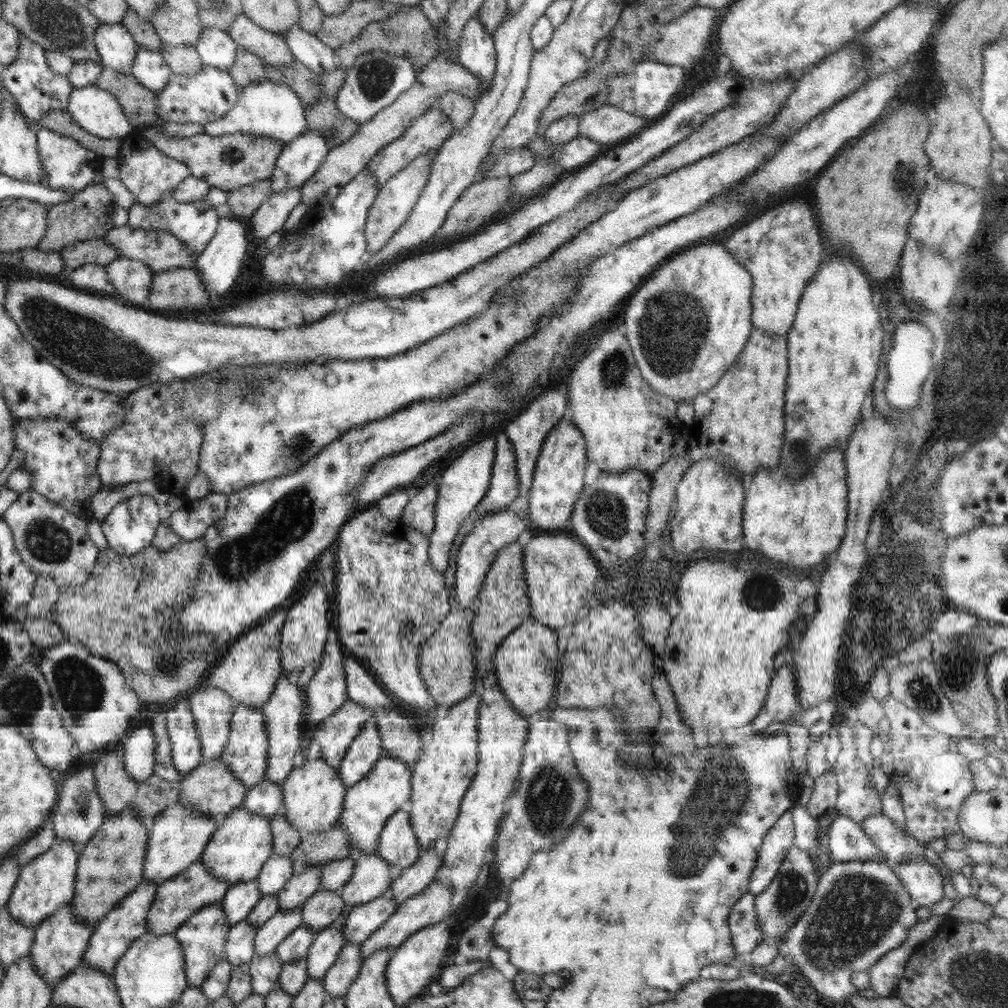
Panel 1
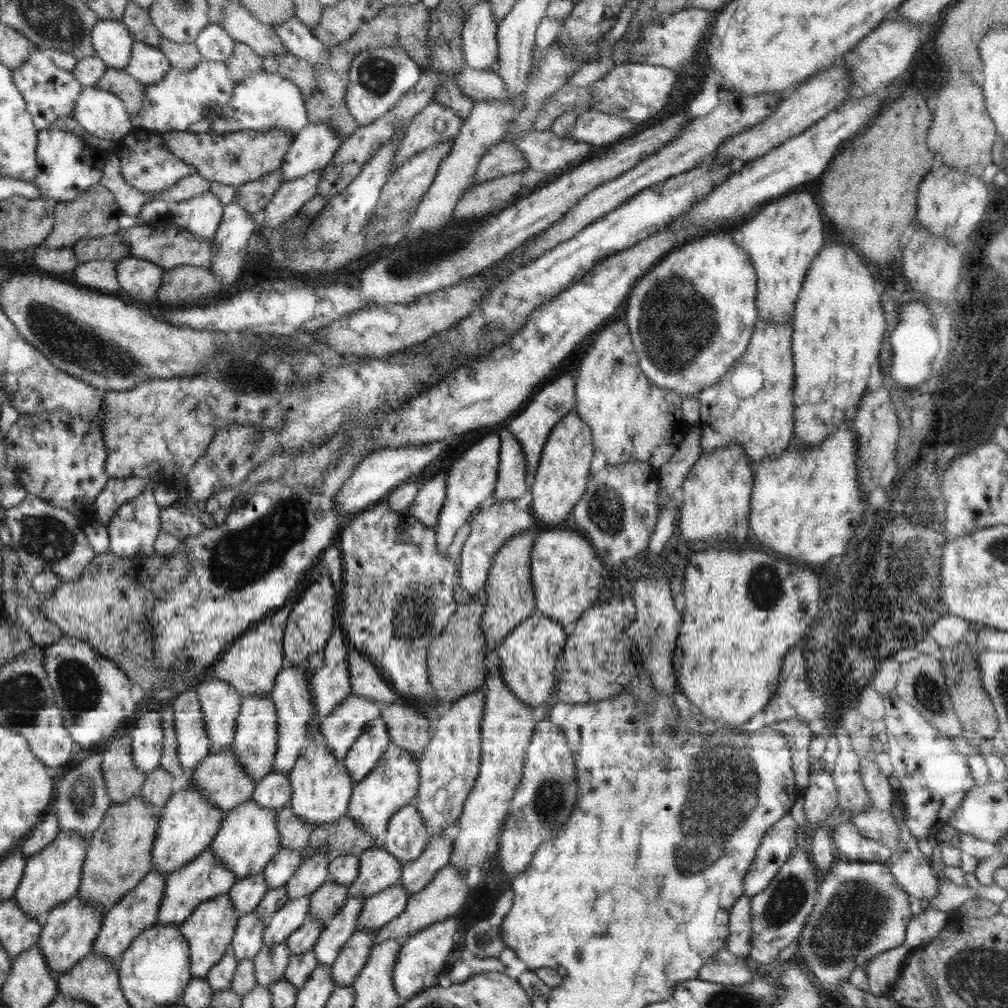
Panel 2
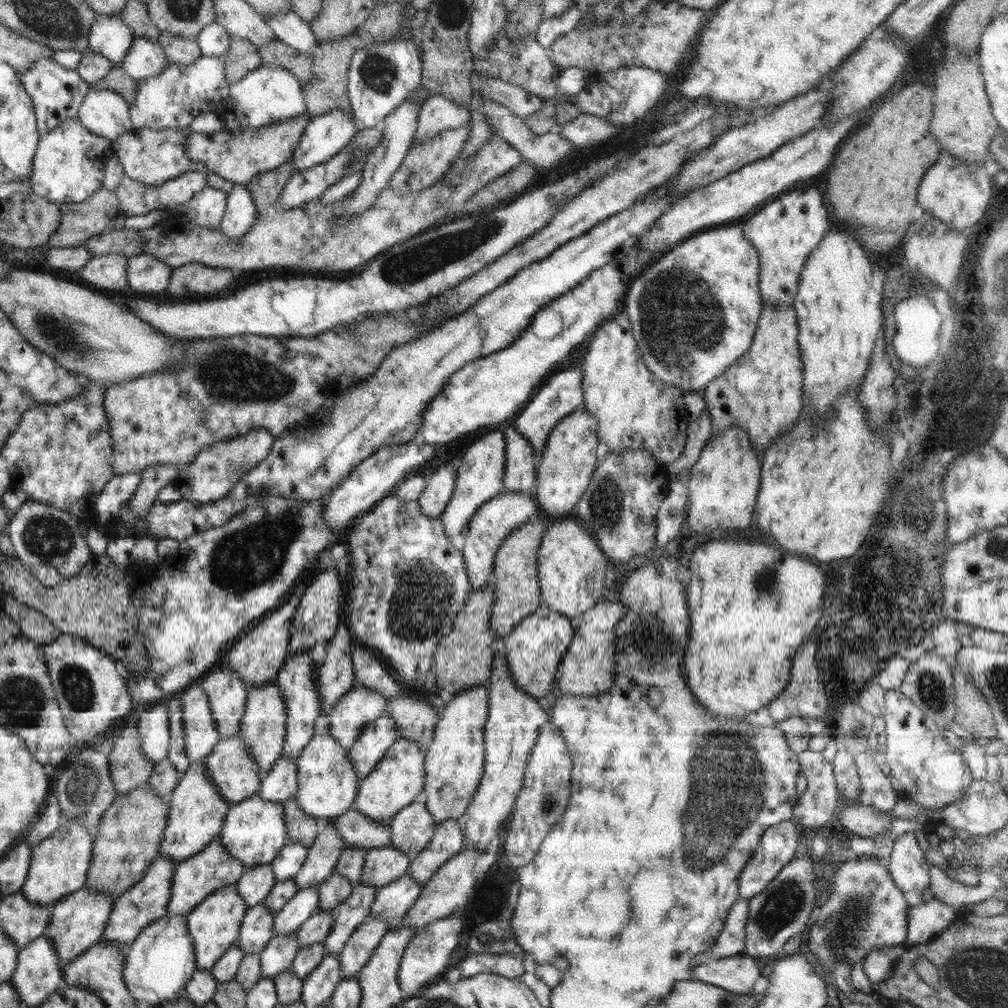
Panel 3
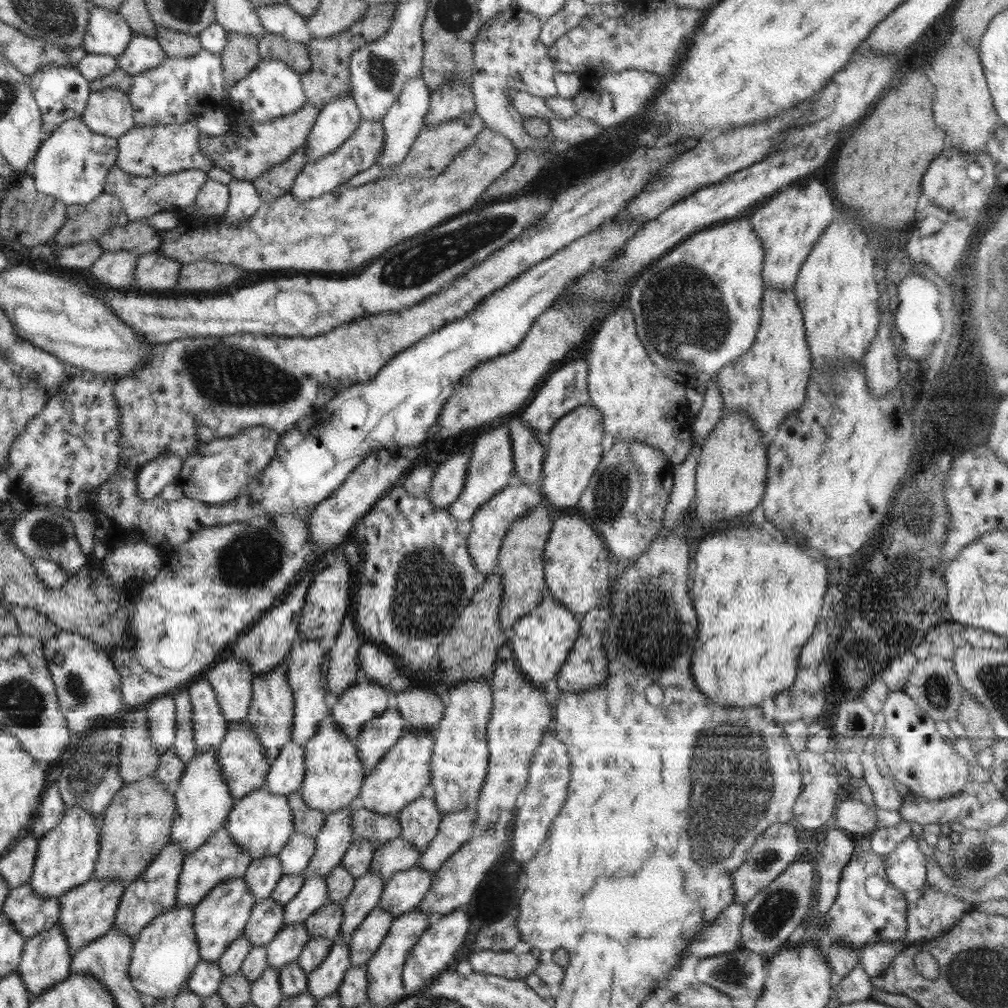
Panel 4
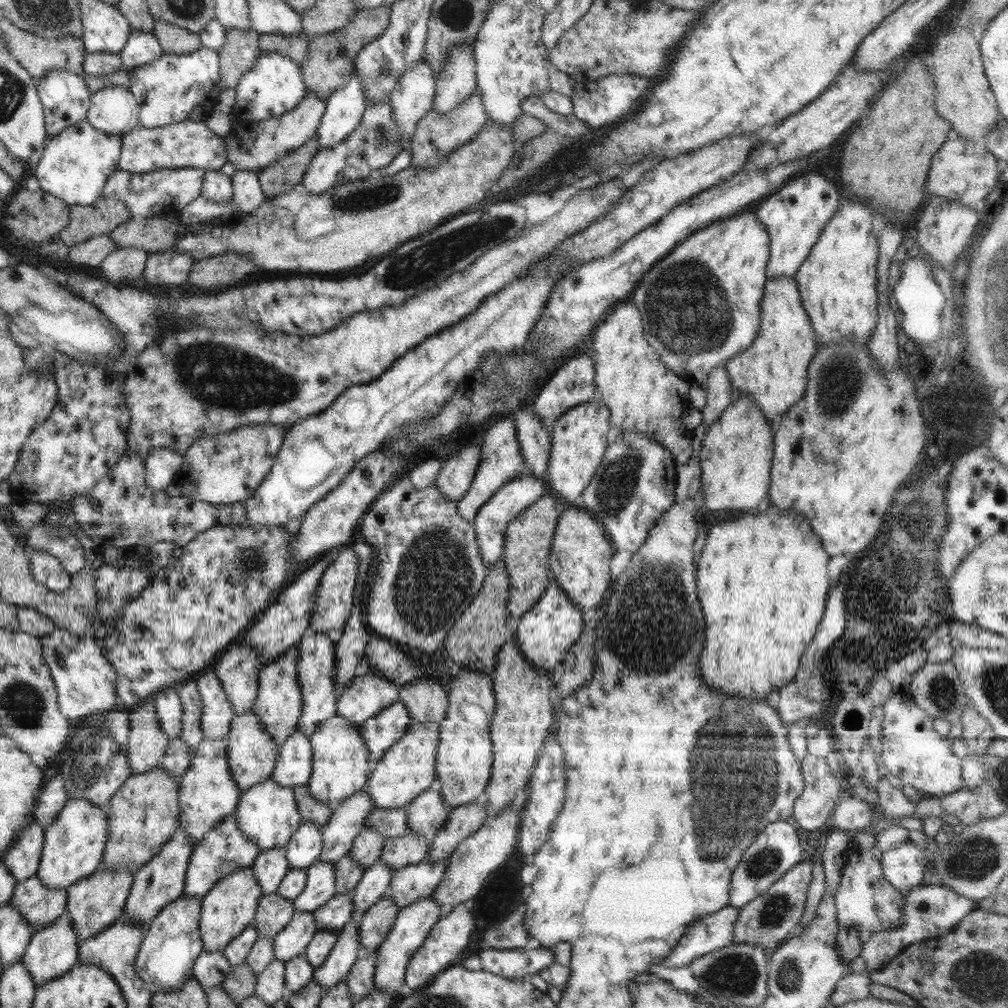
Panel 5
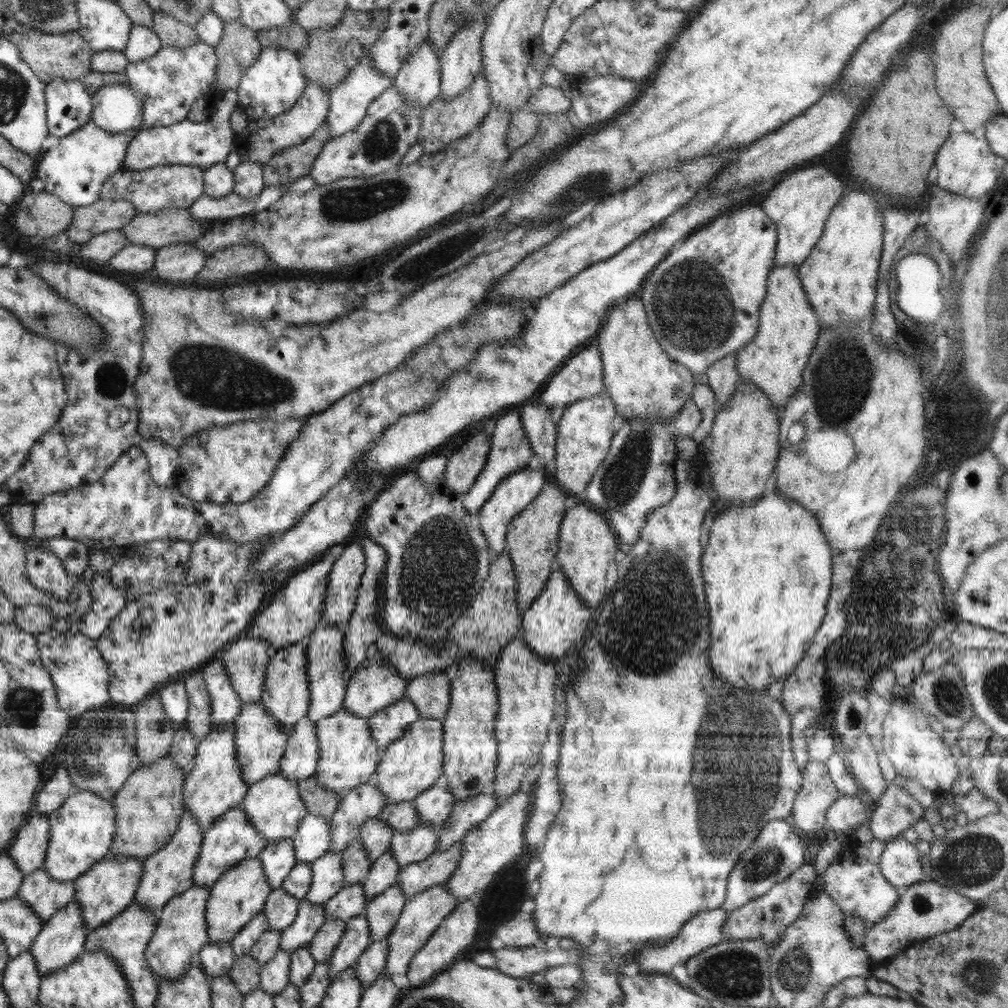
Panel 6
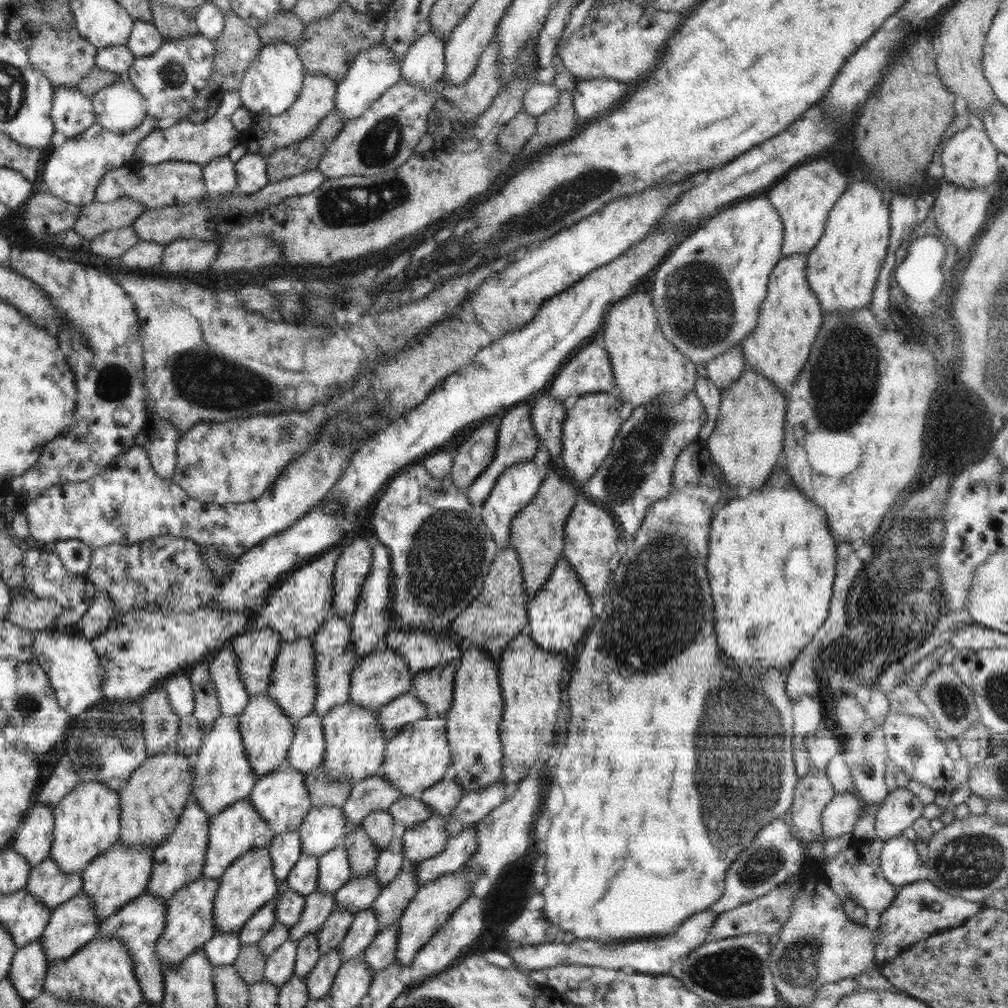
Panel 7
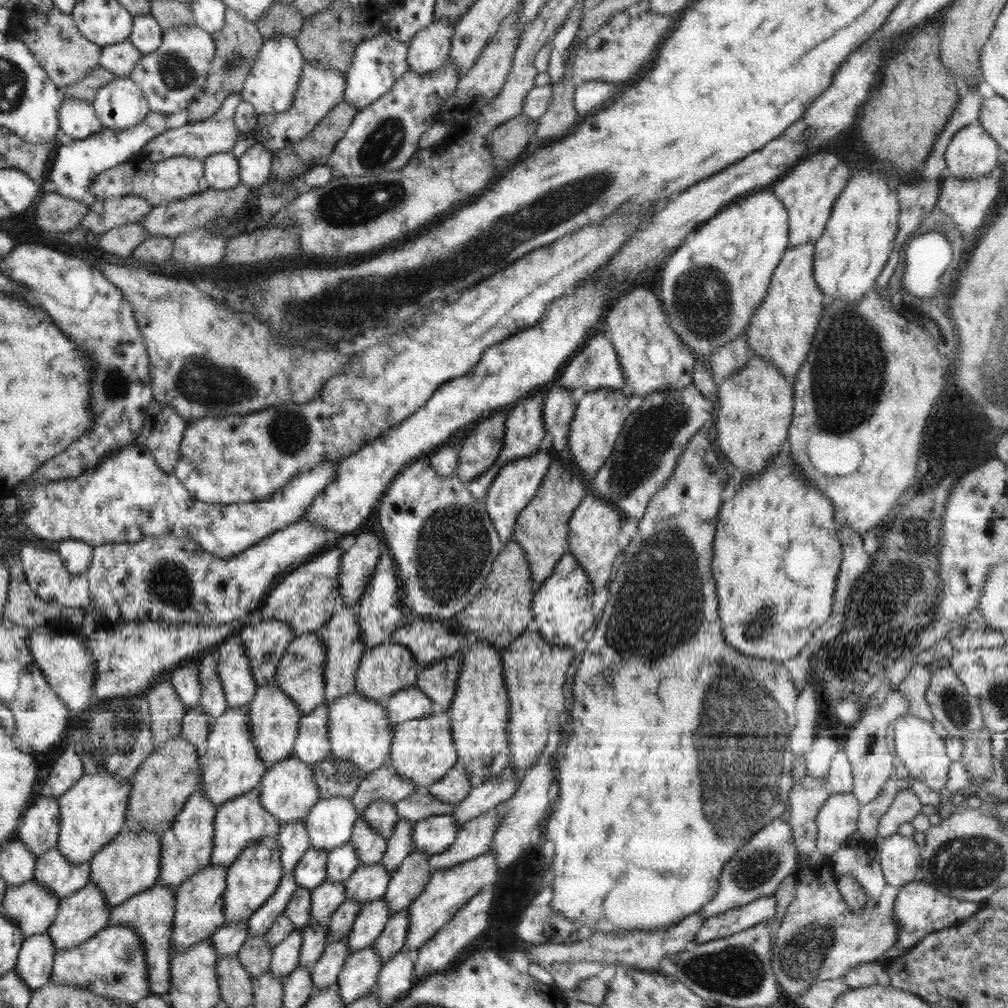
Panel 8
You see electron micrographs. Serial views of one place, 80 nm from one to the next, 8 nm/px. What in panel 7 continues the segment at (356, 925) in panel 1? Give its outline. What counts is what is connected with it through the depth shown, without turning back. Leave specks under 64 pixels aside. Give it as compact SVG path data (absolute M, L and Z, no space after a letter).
M475 822L458 836L450 837L440 854L421 860L417 864L415 868L417 882L421 886L427 882L433 882L437 878L458 872L470 860L476 847L477 825Z

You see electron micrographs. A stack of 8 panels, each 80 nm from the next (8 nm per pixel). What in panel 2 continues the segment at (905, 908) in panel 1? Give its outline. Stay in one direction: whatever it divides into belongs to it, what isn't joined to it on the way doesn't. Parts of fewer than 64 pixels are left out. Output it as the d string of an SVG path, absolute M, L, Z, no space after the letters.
M838 860L830 866L801 937L794 944L798 948L797 954L801 954L801 959L805 960L810 972L816 976L819 988L828 990L828 993L840 990L839 984L843 980L849 980L855 968L864 968L875 955L905 942L908 923L913 915L908 897L909 894L897 884L888 864Z

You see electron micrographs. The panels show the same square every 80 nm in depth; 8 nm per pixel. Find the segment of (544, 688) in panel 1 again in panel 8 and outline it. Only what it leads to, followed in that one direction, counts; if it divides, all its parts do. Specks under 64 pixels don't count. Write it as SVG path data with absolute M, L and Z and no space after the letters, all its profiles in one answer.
M569 551L562 555L548 577L534 592L532 599L533 628L546 639L550 645L572 647L581 638L588 637L594 626L592 596L594 587L579 565L577 558Z

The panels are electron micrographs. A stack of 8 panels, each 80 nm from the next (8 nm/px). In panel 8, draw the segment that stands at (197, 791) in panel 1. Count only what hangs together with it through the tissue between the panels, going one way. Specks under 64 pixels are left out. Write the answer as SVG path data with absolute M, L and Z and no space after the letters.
M270 682L260 686L256 690L256 695L247 704L248 715L250 715L250 733L252 742L256 745L257 755L261 761L270 768L272 765L286 760L293 754L293 746L298 734L302 713L295 705L295 702L284 694L284 690L276 683Z

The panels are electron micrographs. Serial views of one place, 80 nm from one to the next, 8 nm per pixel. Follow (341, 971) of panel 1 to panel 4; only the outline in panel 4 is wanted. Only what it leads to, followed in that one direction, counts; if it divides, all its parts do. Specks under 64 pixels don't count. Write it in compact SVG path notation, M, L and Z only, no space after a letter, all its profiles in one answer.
M381 906L366 915L349 940L351 966L360 966L370 960L386 938L393 920L393 916Z

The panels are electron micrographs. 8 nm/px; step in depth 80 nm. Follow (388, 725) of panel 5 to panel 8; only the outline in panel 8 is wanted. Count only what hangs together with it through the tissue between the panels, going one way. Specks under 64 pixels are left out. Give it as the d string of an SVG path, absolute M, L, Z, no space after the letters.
M416 684L406 689L400 689L390 697L380 701L388 713L388 719L392 726L398 722L420 719L430 716L436 711L434 702L426 697Z

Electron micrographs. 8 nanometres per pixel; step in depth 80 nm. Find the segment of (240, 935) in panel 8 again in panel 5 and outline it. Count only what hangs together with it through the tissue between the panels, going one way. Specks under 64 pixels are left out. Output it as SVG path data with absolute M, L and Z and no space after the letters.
M203 950L195 960L192 967L193 976L205 990L218 986L227 974L230 974L231 964L225 957L223 950L220 952L206 952Z

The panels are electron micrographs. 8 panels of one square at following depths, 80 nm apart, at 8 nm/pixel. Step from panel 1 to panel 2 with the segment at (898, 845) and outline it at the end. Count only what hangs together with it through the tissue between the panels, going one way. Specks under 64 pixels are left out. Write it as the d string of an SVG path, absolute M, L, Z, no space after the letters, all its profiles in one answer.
M873 806L870 810L854 814L850 820L862 836L886 845L890 852L898 848L900 828L889 810Z

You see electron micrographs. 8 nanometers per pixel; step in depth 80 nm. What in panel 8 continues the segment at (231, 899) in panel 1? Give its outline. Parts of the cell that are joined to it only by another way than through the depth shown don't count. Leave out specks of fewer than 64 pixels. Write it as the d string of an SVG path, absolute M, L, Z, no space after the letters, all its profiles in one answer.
M303 820L282 824L279 828L279 857L283 874L293 872L302 855L311 847Z

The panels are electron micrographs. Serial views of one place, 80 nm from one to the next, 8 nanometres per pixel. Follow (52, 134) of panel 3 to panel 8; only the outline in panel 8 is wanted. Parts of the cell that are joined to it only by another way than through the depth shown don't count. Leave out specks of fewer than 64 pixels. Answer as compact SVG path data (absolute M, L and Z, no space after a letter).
M149 112L140 124L133 126L130 130L117 131L104 127L88 138L60 145L52 170L48 172L47 182L54 184L52 193L80 202L90 200L89 189L94 179L102 172L126 163L136 154L141 154L141 150L150 140L168 130L166 119L169 115Z

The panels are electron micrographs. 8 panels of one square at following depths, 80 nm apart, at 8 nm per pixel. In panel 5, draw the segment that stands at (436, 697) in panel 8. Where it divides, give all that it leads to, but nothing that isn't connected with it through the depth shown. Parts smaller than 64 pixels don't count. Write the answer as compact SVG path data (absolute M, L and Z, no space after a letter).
M417 679L398 690L399 701L416 723L440 723L446 715L447 694L436 680Z

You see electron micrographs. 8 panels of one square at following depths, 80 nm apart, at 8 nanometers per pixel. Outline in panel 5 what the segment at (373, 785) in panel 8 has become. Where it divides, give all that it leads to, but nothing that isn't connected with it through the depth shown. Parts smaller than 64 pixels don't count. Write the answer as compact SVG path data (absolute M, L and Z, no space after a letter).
M366 791L336 804L329 821L321 828L322 850L317 860L338 862L352 848L352 843L364 829L363 822L375 807Z

